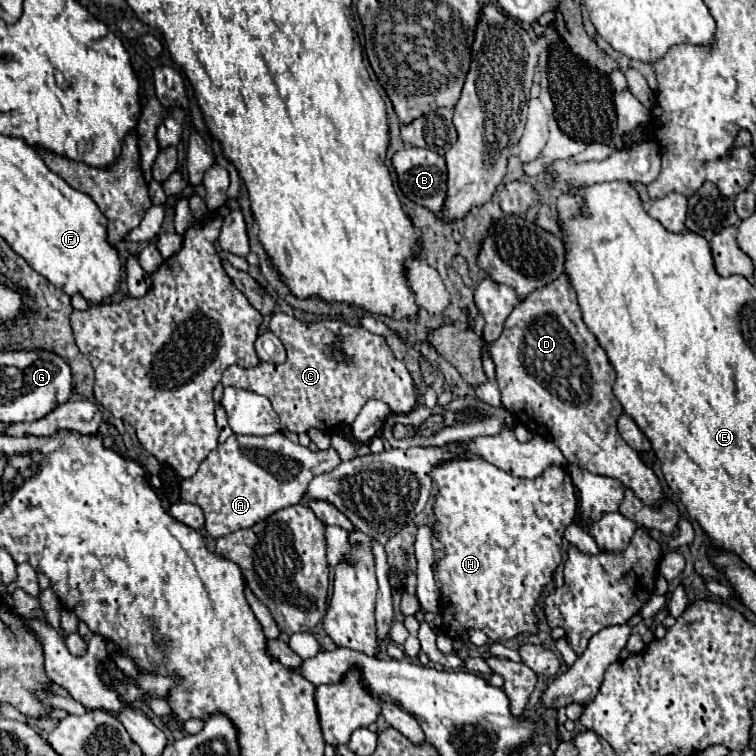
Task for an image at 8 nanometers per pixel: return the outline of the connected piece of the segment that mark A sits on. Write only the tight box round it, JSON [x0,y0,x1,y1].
[180,432,340,538]

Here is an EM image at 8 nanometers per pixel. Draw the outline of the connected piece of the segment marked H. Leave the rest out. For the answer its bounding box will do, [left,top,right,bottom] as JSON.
[432,458,576,648]

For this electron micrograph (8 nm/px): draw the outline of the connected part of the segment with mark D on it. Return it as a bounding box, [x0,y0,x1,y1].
[484,274,664,506]

